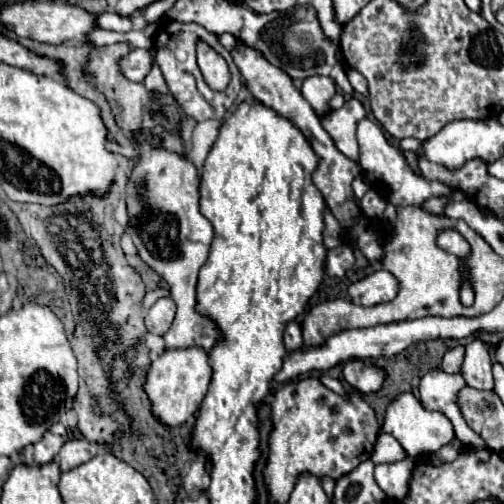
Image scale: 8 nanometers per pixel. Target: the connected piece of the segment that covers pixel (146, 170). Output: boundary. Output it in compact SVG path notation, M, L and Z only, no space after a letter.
M144 141L140 151L142 159L132 165L126 185L130 215L128 235L138 247L142 261L170 285L172 299L178 305L176 319L164 335L164 341L168 349L198 345L210 351L220 341L220 327L216 327L216 321L196 311L196 279L208 257L214 229L198 209L198 169L184 157L160 147L158 141Z

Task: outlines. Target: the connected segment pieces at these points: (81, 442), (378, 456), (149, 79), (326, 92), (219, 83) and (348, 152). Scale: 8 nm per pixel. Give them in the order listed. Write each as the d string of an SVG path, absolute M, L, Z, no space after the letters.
M72 439L66 441L64 447L58 453L58 461L60 461L60 469L68 471L72 467L78 467L82 463L86 463L88 459L96 457L100 453L100 447L94 443L88 443L86 439Z
M388 433L378 435L378 441L374 445L374 453L370 457L374 463L392 463L392 461L400 461L404 457L406 457L406 451L392 435L388 435Z
M154 65L152 71L146 75L144 85L146 85L146 89L150 89L150 91L154 91L154 93L158 93L158 95L168 93L168 87L166 87L166 83L164 83L164 77L162 77L158 65Z
M312 75L304 79L300 93L312 105L316 115L324 115L328 111L328 103L332 95L336 95L336 85L334 79L328 75Z
M202 41L198 43L196 51L198 51L198 67L200 67L206 83L212 89L224 91L228 87L228 81L230 81L230 71L228 71L226 61L212 47L208 47Z
M350 97L342 109L328 111L322 117L322 127L328 131L336 149L352 161L358 161L358 141L356 141L356 127L358 121L364 119L366 111L356 97Z

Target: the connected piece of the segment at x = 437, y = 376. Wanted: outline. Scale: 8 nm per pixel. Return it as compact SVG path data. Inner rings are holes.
M430 371L420 381L420 401L426 409L442 411L454 425L456 439L460 439L464 445L484 449L486 443L464 423L464 415L460 415L460 403L456 403L456 395L460 393L460 387L466 387L464 377L460 373L448 375L444 371Z

